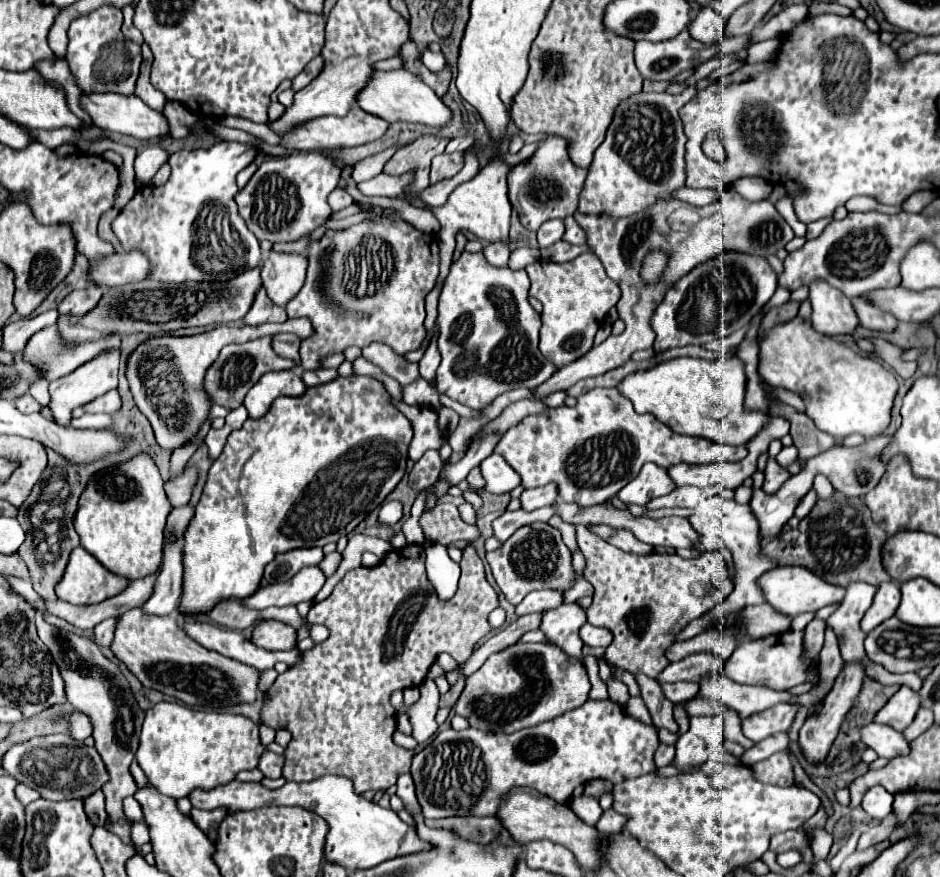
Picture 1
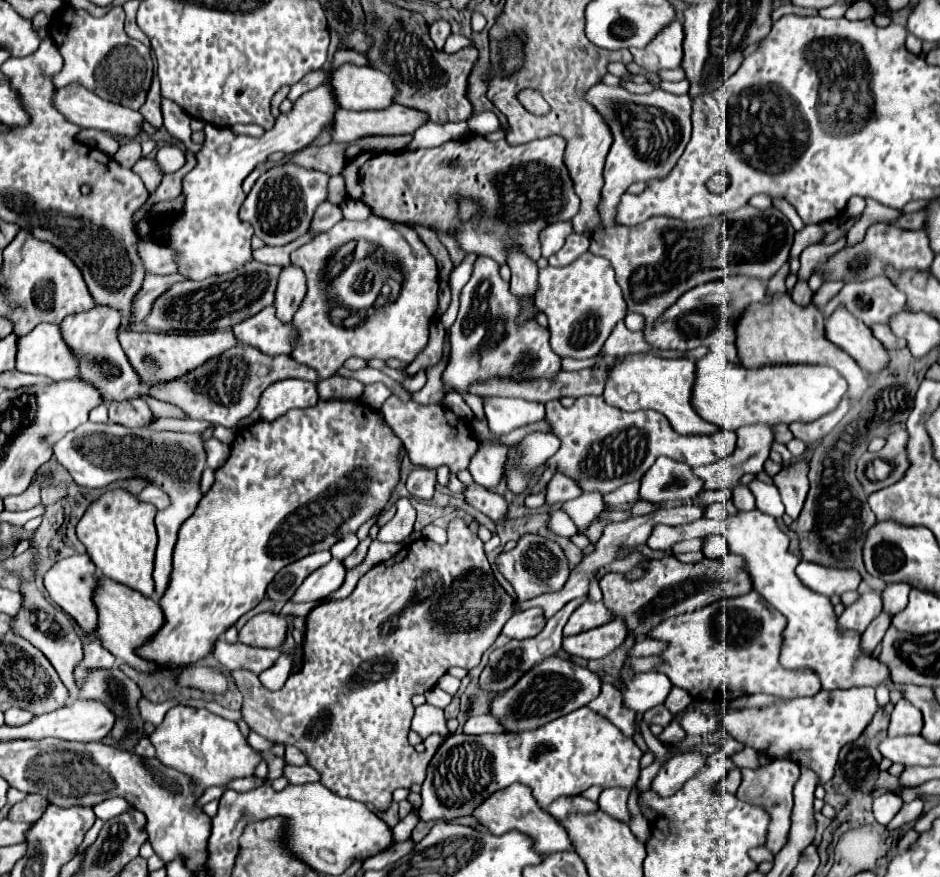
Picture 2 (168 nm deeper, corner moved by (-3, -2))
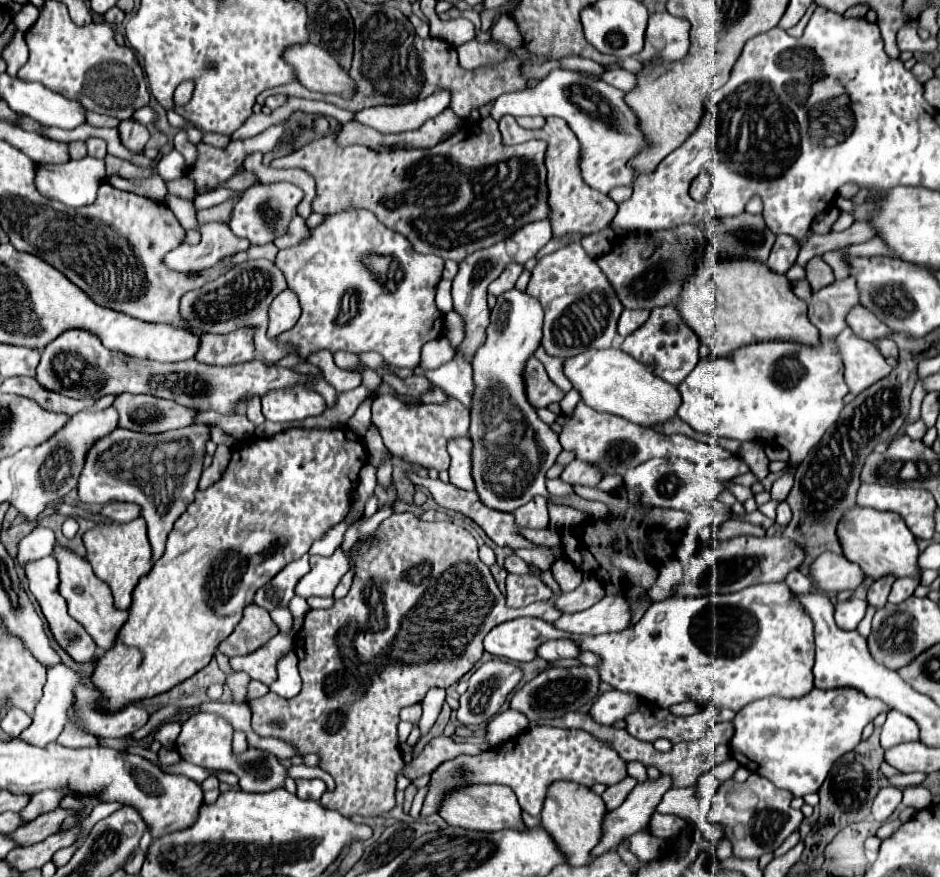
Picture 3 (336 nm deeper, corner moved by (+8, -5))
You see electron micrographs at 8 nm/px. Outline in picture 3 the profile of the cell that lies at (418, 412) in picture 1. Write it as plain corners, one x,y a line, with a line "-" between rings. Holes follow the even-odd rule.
381,394
373,400
373,424
379,428
379,434
393,456
423,468
447,470
447,440
455,436
467,436
469,410
453,396
447,396
443,404
405,404
395,396

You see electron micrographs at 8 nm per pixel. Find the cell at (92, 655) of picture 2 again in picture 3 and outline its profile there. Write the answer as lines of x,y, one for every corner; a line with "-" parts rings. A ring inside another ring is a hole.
63,664
47,668
47,684
43,698
33,712
33,724
21,732
21,740
31,746
47,746
55,742
67,722
67,710
73,702
73,688
79,684
79,674

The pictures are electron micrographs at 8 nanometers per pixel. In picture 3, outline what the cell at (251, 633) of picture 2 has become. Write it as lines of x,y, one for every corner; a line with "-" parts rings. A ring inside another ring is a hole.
247,604
243,620
237,624
233,634
219,644
219,652
227,658
247,656
267,644
275,634
279,634
279,628
271,620
269,612
257,604

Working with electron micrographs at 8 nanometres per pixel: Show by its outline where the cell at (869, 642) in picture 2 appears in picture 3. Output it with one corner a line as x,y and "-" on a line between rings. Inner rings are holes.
887,574
883,576
881,580
875,580
869,588
869,594
867,594
867,602
877,606
877,608
883,608
883,604
887,602
887,596
891,592
891,586
895,582
895,576
893,574

